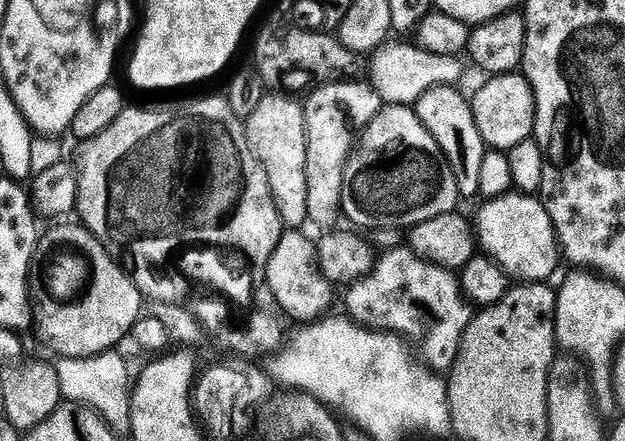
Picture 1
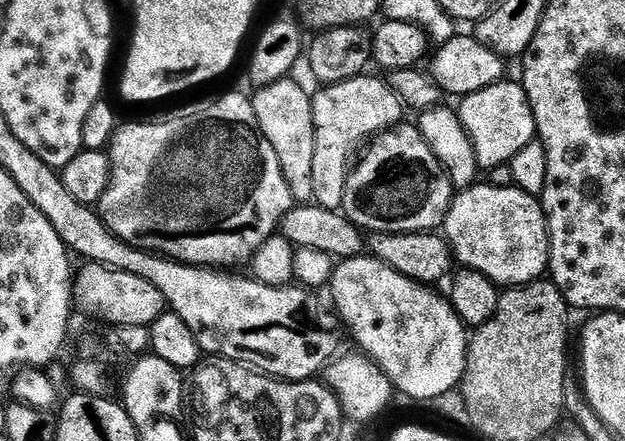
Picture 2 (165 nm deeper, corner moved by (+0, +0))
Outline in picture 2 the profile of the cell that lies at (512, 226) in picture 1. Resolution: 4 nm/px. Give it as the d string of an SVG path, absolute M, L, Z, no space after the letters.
M477 182L470 188L457 191L452 197L452 205L448 207L448 213L442 225L442 235L448 242L448 247L454 253L457 265L473 268L475 272L486 274L486 278L493 280L497 286L519 286L530 284L534 280L541 279L548 272L548 219L544 217L544 208L537 197L526 194L521 188L509 186L507 188L496 188L491 182Z

